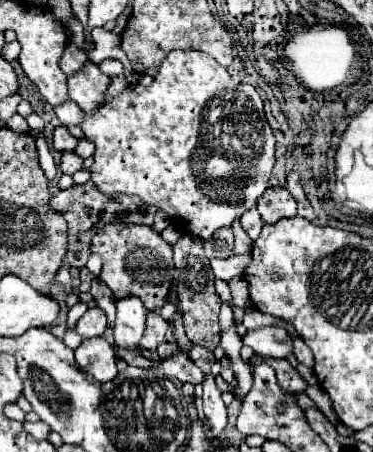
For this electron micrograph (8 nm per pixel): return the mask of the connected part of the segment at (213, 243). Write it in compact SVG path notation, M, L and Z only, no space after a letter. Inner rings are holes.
M223 227L219 231L215 231L213 237L203 241L203 249L205 255L217 257L217 259L229 259L233 255L233 231L231 227Z

